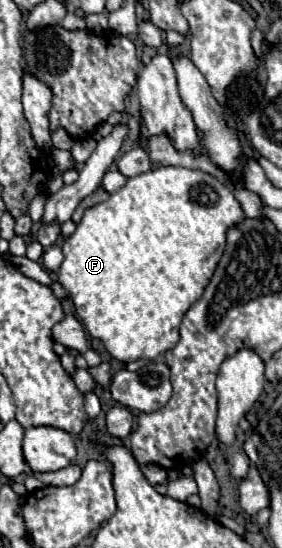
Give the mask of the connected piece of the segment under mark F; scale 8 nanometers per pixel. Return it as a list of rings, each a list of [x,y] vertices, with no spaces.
[[[161,166],[157,170],[149,170],[145,174],[133,176],[127,180],[127,184],[113,192],[105,202],[95,204],[91,208],[85,210],[81,222],[77,224],[77,230],[65,238],[61,242],[63,248],[63,264],[59,266],[57,272],[57,280],[63,284],[63,288],[69,292],[69,298],[75,304],[75,318],[79,322],[83,322],[83,328],[91,334],[91,338],[97,338],[103,342],[103,346],[107,348],[107,352],[119,360],[119,362],[135,362],[135,360],[155,360],[157,356],[165,354],[169,348],[173,348],[179,340],[179,324],[183,314],[189,310],[189,306],[193,302],[197,302],[201,298],[201,292],[205,290],[205,284],[209,284],[221,256],[225,250],[225,234],[227,228],[231,228],[233,224],[241,222],[245,218],[241,204],[237,202],[237,198],[233,196],[233,192],[229,188],[225,188],[217,178],[201,172],[201,170],[191,170],[191,168],[179,168],[179,166]]]

